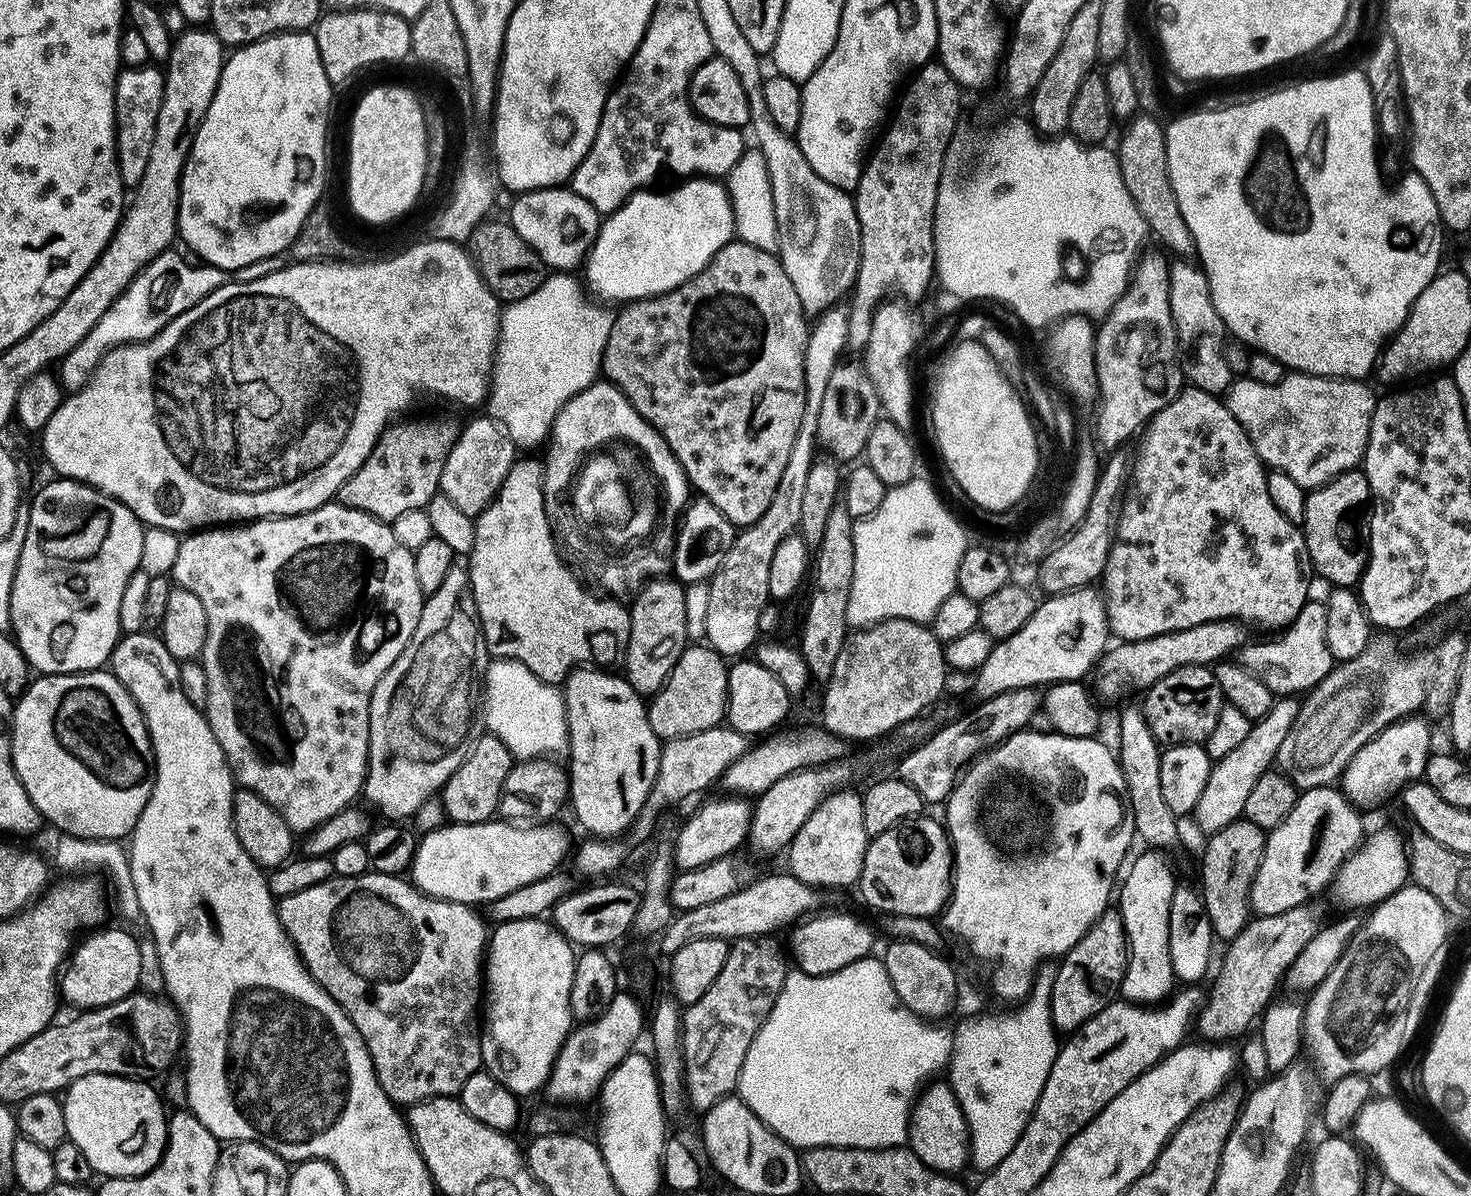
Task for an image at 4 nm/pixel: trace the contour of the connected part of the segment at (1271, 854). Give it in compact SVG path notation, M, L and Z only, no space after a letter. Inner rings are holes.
M1335 787L1310 788L1297 799L1294 810L1267 837L1264 846L1264 857L1256 880L1252 884L1250 908L1257 917L1281 916L1295 908L1303 908L1314 896L1318 895L1328 883L1335 881L1340 875L1340 867L1344 861L1365 843L1364 820L1343 791Z

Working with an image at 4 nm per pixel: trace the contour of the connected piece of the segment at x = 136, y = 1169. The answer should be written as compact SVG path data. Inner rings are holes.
M93 1075L74 1082L63 1097L68 1140L86 1154L86 1162L90 1162L97 1177L133 1180L135 1176L150 1174L164 1160L168 1151L170 1116L164 1113L159 1094L142 1081L127 1076Z

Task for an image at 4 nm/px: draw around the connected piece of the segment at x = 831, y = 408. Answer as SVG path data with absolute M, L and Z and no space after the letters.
M841 363L834 370L834 376L827 389L826 400L822 407L819 443L829 448L837 461L852 460L855 456L863 457L870 442L871 432L882 420L880 395L867 367Z

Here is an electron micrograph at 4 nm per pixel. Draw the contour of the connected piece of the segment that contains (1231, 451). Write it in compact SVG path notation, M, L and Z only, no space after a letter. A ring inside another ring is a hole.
M1191 386L1185 387L1180 396L1174 402L1170 402L1170 406L1166 406L1166 410L1162 410L1152 420L1148 421L1146 427L1142 432L1142 439L1144 441L1140 444L1140 453L1134 456L1134 467L1130 472L1130 491L1127 493L1126 500L1129 500L1128 513L1124 517L1121 515L1118 520L1118 540L1119 542L1113 543L1111 552L1109 554L1108 565L1105 568L1104 575L1102 577L1103 595L1106 597L1107 609L1108 609L1108 626L1113 637L1119 638L1124 642L1135 642L1138 640L1149 640L1150 638L1158 638L1162 634L1170 634L1171 632L1181 632L1186 630L1186 620L1200 620L1203 624L1209 624L1215 620L1235 620L1237 622L1249 622L1253 620L1256 624L1261 624L1264 628L1280 628L1276 630L1287 629L1298 618L1298 614L1303 608L1305 608L1310 602L1310 596L1308 596L1308 572L1306 567L1306 561L1308 560L1308 539L1305 538L1303 531L1297 525L1294 525L1282 514L1282 510L1278 510L1278 506L1274 506L1274 501L1270 498L1270 490L1268 489L1268 472L1266 471L1266 465L1263 460L1260 459L1260 455L1256 453L1256 448L1252 444L1252 439L1246 434L1246 430L1238 422L1238 418L1234 418L1234 414L1228 409L1227 403L1221 397L1211 396L1206 394L1202 390L1193 388Z

